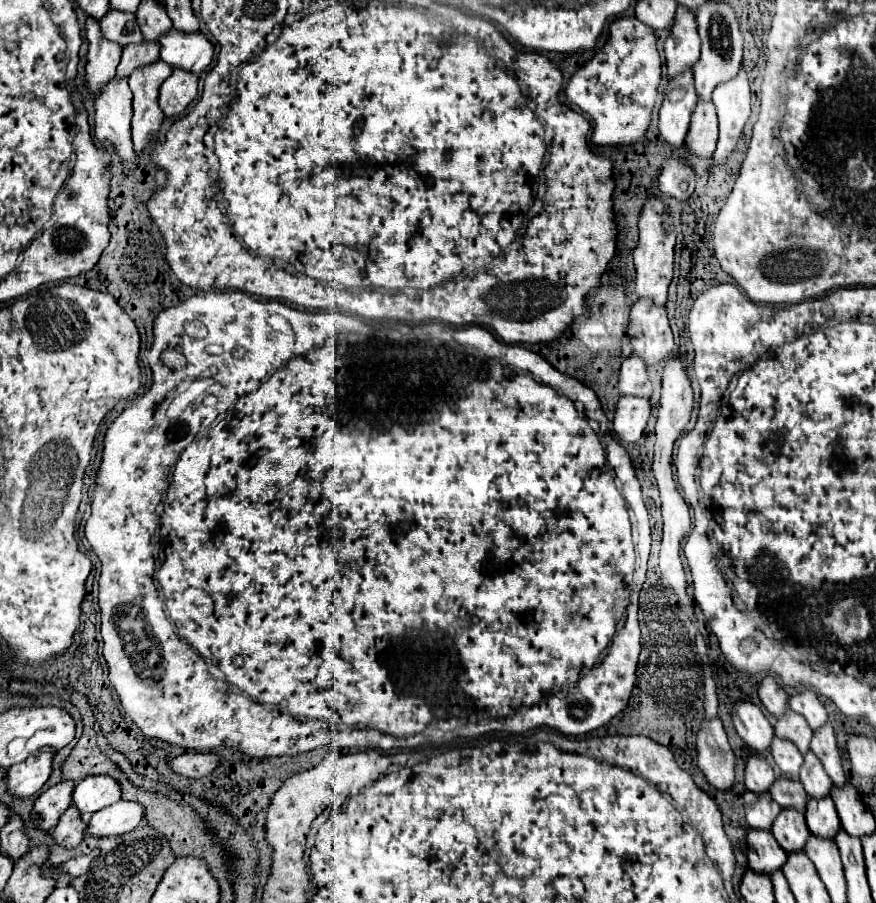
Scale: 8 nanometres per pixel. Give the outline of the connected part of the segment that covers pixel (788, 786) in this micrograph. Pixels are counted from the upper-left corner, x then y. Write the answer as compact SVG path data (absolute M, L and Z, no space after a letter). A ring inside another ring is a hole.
M788 777L776 779L776 785L772 785L772 799L782 807L782 809L796 809L798 813L806 813L806 803L808 795L804 793L804 787L800 781L788 781Z

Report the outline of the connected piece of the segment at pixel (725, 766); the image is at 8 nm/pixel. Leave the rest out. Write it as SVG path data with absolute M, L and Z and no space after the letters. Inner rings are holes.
M720 719L702 723L696 749L698 767L702 769L708 785L718 791L732 791L736 783L736 757L728 745L728 737Z

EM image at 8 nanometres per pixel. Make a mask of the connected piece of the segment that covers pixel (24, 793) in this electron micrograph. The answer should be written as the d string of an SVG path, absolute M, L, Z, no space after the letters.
M44 749L44 753L38 753L36 757L28 757L28 761L8 769L6 775L8 793L16 799L28 799L36 795L50 777L52 757L54 753L50 749Z

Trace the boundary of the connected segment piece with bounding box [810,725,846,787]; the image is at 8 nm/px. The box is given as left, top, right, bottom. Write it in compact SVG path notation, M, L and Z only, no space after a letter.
M824 725L824 729L820 729L820 733L814 733L810 747L812 747L812 753L822 761L832 783L836 787L844 787L846 775L844 775L844 769L842 769L840 751L838 751L838 745L836 745L832 725Z

